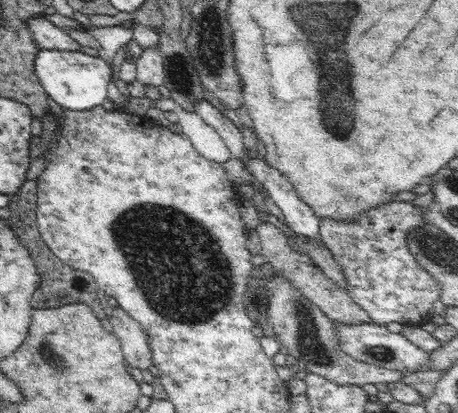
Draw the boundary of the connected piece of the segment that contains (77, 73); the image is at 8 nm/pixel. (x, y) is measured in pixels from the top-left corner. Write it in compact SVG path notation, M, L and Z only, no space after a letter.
M41 49L39 53L36 58L36 76L47 95L60 107L85 111L102 105L108 98L108 84L117 78L108 61L80 51Z

